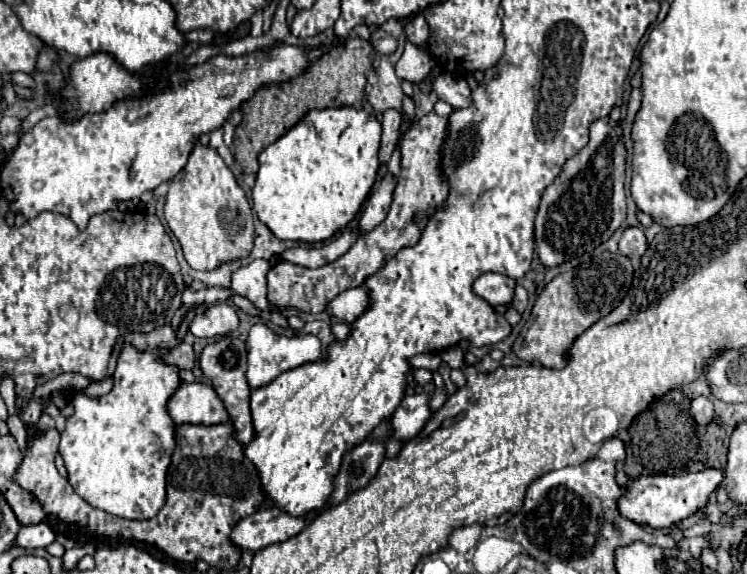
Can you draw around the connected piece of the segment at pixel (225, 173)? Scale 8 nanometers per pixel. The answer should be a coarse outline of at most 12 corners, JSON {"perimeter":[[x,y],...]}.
{"perimeter":[[213,147],[169,181],[165,221],[193,269],[251,253],[245,191]]}

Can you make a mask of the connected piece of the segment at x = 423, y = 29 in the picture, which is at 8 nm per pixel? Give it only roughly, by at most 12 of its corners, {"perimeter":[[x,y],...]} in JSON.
{"perimeter":[[421,13],[405,23],[405,35],[413,45],[429,39],[429,25]]}

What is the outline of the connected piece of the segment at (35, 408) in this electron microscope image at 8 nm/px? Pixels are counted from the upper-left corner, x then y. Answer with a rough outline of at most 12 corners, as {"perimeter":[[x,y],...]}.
{"perimeter":[[33,399],[19,415],[25,425],[41,417],[41,399]]}

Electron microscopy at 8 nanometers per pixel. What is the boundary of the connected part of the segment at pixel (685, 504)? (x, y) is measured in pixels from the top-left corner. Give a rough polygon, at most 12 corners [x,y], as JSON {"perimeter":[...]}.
{"perimeter":[[721,469],[643,475],[623,517],[665,529],[703,509]]}

